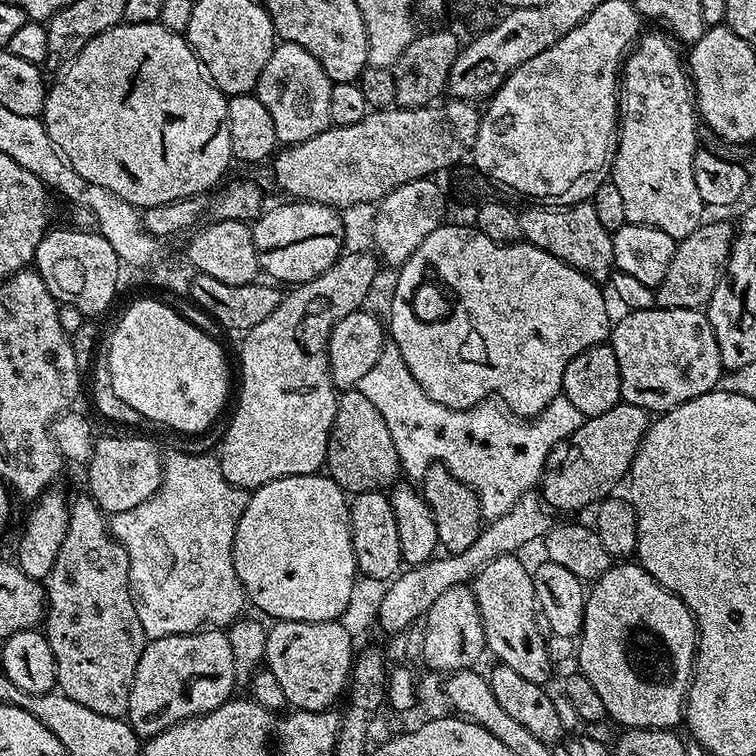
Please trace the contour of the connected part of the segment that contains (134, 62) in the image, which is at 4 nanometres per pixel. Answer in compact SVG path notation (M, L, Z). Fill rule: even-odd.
M121 22L115 24L113 28L107 28L105 32L99 32L89 44L79 49L76 55L71 57L68 66L69 68L61 74L60 81L53 88L51 85L47 89L42 119L50 138L54 138L58 150L62 150L62 154L66 154L70 166L74 166L74 170L78 170L78 174L82 174L82 178L86 178L86 182L90 182L94 186L106 186L106 190L118 194L118 198L130 202L141 210L150 206L162 206L166 202L174 202L178 198L207 193L207 188L215 189L221 183L219 180L223 178L228 163L233 163L234 160L230 146L228 97L208 79L199 58L181 33L166 30L158 22L155 24Z

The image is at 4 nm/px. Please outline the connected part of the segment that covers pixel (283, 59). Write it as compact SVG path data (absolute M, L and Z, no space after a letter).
M277 43L276 49L270 54L270 62L262 66L254 94L270 113L270 119L274 121L274 134L281 145L301 144L330 127L332 85L326 70L322 70L318 58L314 58L310 50L302 50L302 46L297 44Z

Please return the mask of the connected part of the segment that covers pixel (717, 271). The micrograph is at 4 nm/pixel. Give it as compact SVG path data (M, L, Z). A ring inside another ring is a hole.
M710 220L701 222L694 234L677 243L674 258L670 258L670 267L666 269L666 278L655 288L656 307L700 310L714 294L732 249L734 228L724 220Z

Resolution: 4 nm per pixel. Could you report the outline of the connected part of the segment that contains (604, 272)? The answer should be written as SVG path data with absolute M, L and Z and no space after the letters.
M572 202L569 208L564 206L536 206L519 213L520 235L527 243L538 246L554 258L574 266L582 274L592 280L604 282L614 271L614 246L612 233L598 222L598 214L594 214L591 202Z

